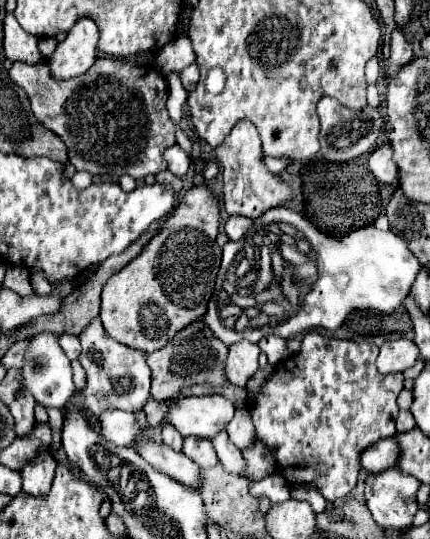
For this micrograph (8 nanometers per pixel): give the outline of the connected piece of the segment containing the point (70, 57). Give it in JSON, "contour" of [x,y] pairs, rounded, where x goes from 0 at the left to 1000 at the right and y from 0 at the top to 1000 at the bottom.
{"contour":[[[184,35],[109,113],[123,147],[156,150],[202,135],[226,109],[226,72],[226,46],[212,35]]]}

